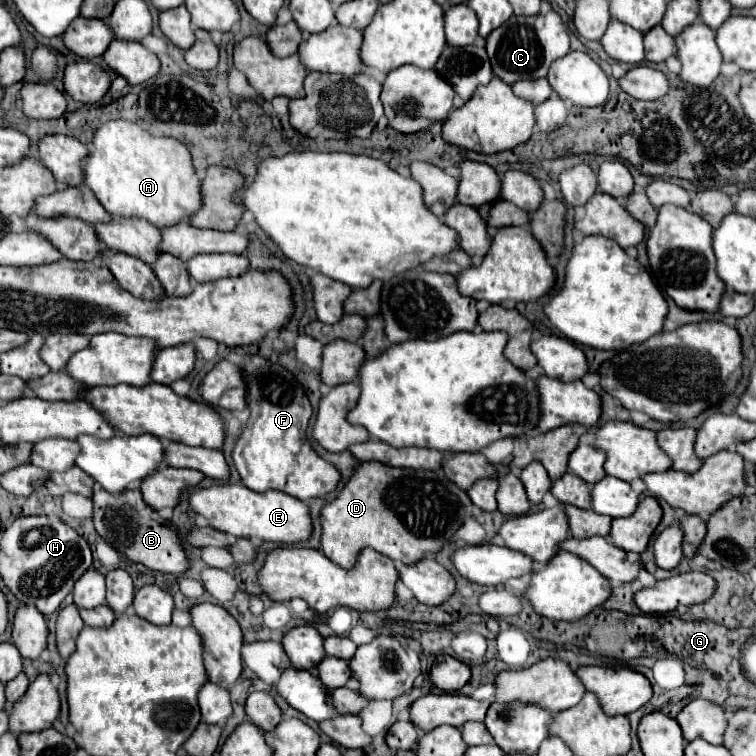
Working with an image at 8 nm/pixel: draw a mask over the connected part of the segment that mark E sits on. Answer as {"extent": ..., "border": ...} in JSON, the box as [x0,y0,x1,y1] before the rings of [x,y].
{"extent":[188,483,312,545],"border":[[[224,483],[212,487],[196,487],[188,495],[188,503],[198,515],[204,515],[208,519],[208,525],[212,525],[212,529],[218,529],[232,537],[248,537],[290,545],[306,541],[312,533],[308,505],[280,491],[256,493],[242,483]]]}

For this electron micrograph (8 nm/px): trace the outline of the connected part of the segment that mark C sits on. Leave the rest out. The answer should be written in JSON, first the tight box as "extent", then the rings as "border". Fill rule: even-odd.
{"extent":[486,11,570,85],"border":[[[548,11],[544,15],[538,13],[534,17],[512,15],[512,19],[508,19],[508,23],[504,23],[502,27],[494,29],[486,41],[488,41],[486,49],[494,75],[506,81],[508,85],[514,85],[516,81],[522,79],[546,77],[550,65],[570,51],[566,25],[556,11]]]}

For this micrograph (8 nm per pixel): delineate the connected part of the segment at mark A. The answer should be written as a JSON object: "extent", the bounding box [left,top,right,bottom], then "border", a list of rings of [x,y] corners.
{"extent":[82,121,200,225],"border":[[[108,121],[94,131],[90,155],[82,163],[84,185],[96,195],[110,215],[134,215],[152,225],[172,225],[188,219],[200,207],[200,179],[194,173],[190,151],[184,143],[172,137],[154,137],[132,121]]]}

